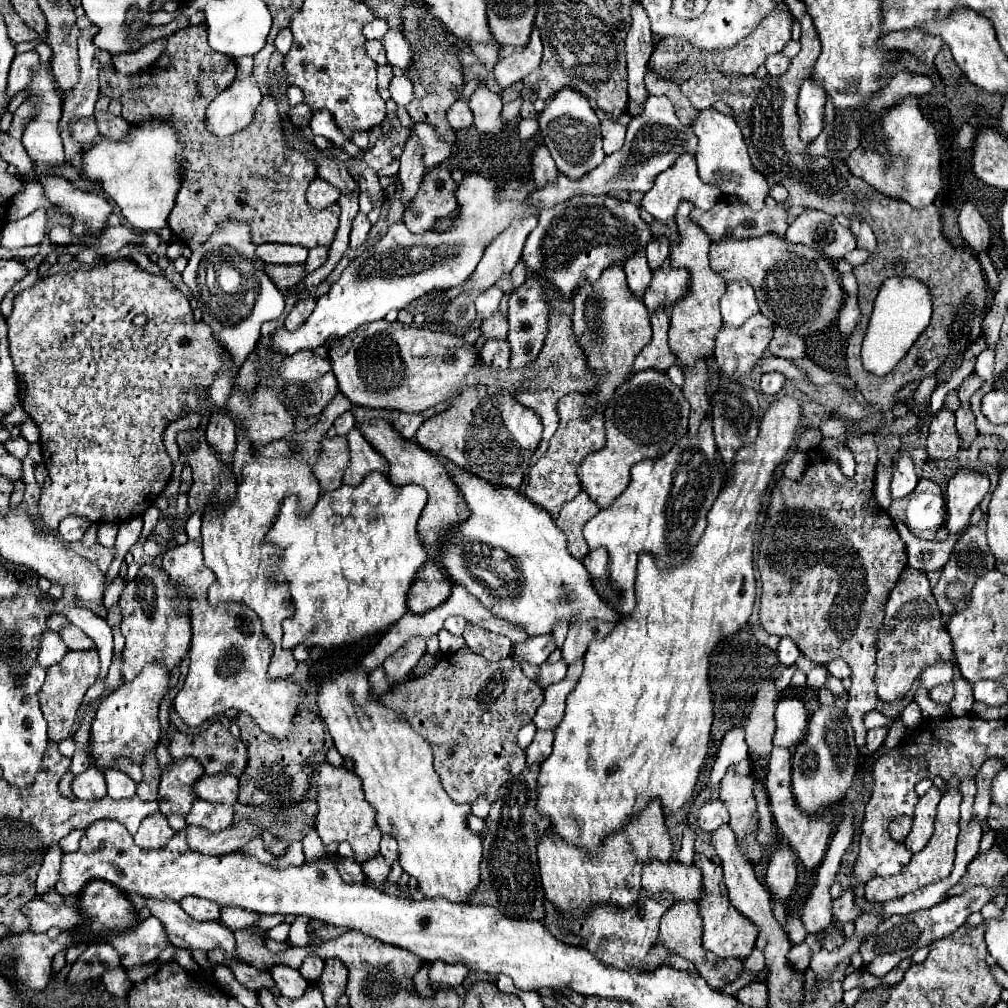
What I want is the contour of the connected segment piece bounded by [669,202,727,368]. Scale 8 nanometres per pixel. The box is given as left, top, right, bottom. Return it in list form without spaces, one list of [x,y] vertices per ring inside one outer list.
[[[681,202],[677,212],[677,228],[679,228],[679,244],[671,248],[671,266],[687,268],[691,272],[691,290],[683,300],[679,300],[671,308],[671,328],[669,328],[669,346],[671,352],[677,356],[683,368],[695,366],[699,358],[713,356],[715,348],[715,336],[721,330],[721,312],[719,312],[719,300],[725,294],[725,280],[715,274],[709,266],[709,246],[711,240],[699,226],[695,226],[689,220],[689,212],[693,206],[689,202]]]

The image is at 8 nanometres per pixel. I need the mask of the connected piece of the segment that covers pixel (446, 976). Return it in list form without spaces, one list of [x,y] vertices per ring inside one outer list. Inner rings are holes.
[[[433,962],[431,970],[429,970],[429,980],[437,986],[447,986],[447,988],[455,988],[459,986],[465,976],[469,974],[467,966],[459,966],[459,964],[447,964],[447,962]]]

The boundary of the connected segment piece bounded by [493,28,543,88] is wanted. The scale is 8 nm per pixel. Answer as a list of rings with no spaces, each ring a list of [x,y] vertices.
[[[535,28],[531,32],[529,44],[521,52],[515,52],[507,58],[499,58],[499,62],[495,64],[493,72],[495,72],[495,80],[499,82],[499,86],[501,88],[513,86],[515,82],[521,82],[527,74],[537,70],[541,64],[541,50],[543,50],[543,44],[539,38],[539,30]]]

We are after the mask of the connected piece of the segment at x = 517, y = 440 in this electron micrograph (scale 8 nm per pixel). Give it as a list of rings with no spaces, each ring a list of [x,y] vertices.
[[[471,386],[463,390],[455,404],[425,420],[417,430],[417,442],[433,454],[447,456],[465,472],[491,482],[517,490],[523,482],[525,468],[541,442],[543,424],[533,410],[519,406],[515,396],[501,386]]]

